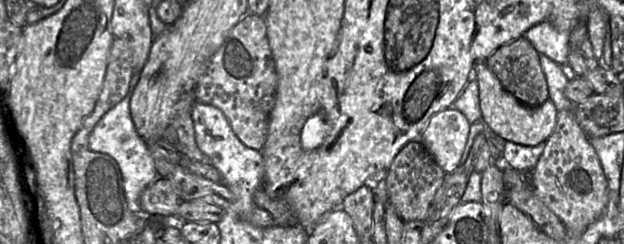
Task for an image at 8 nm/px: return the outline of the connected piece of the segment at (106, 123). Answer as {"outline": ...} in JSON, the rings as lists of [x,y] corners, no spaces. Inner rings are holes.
{"outline":[[[129,91],[121,102],[99,120],[89,136],[88,147],[93,152],[109,155],[117,162],[122,174],[125,199],[130,211],[134,214],[145,214],[141,210],[139,198],[142,192],[158,178],[158,174],[149,144],[137,133],[130,115],[132,92]]]}

